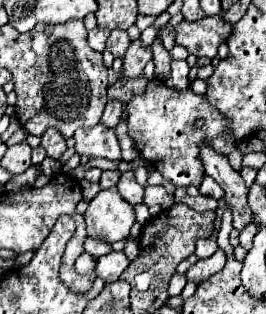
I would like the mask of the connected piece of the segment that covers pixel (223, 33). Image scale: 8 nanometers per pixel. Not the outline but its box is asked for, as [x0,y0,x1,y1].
[175,16,231,58]

